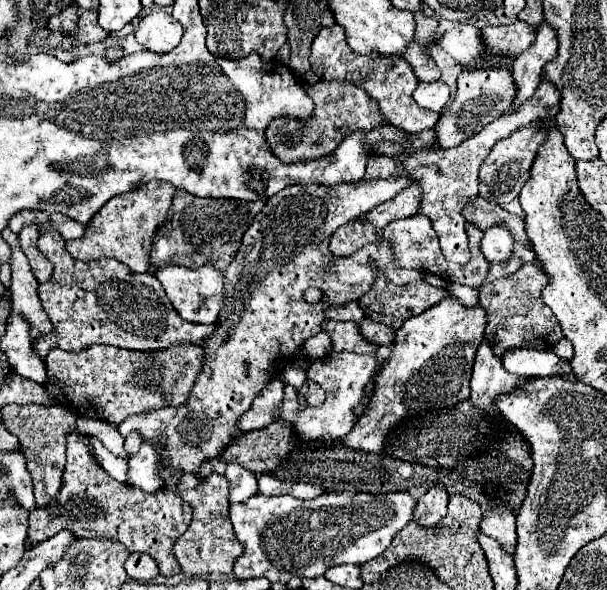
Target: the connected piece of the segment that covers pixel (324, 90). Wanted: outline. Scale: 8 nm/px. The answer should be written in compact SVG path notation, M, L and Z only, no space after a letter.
M318 81L314 85L302 83L306 93L314 101L314 111L308 119L296 117L278 117L266 127L266 143L270 151L280 157L284 163L310 161L330 155L342 141L354 131L372 131L378 125L384 125L386 119L380 113L376 99L372 99L364 89L344 83L344 81Z

